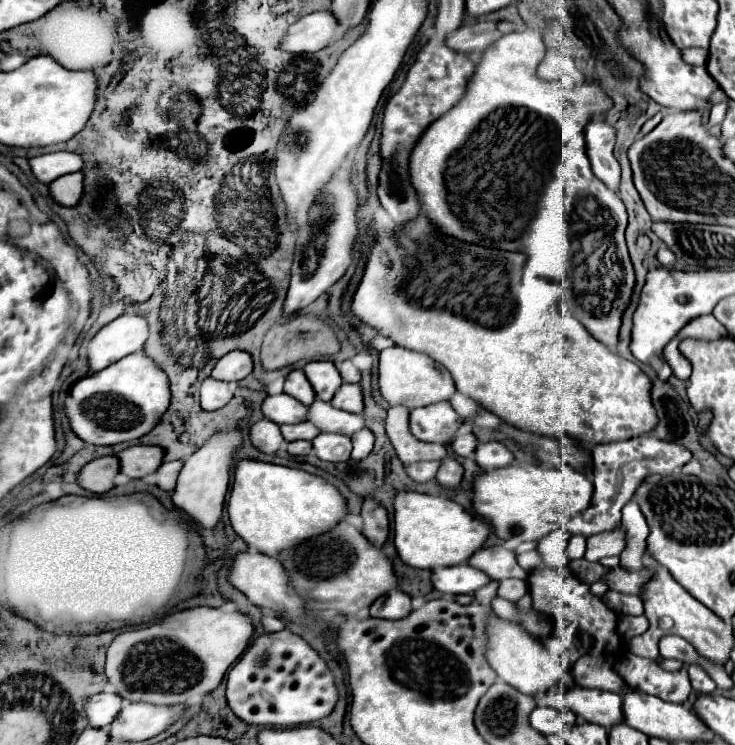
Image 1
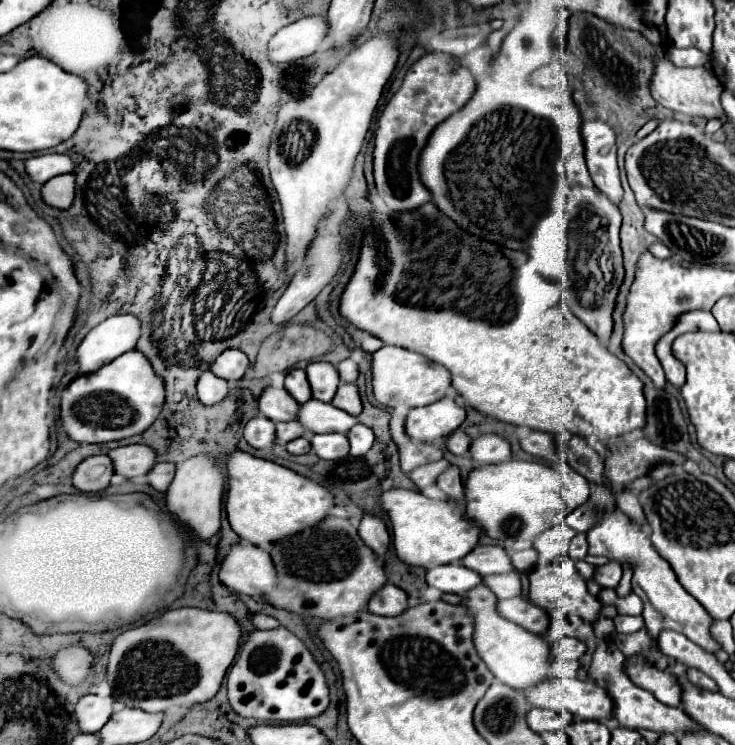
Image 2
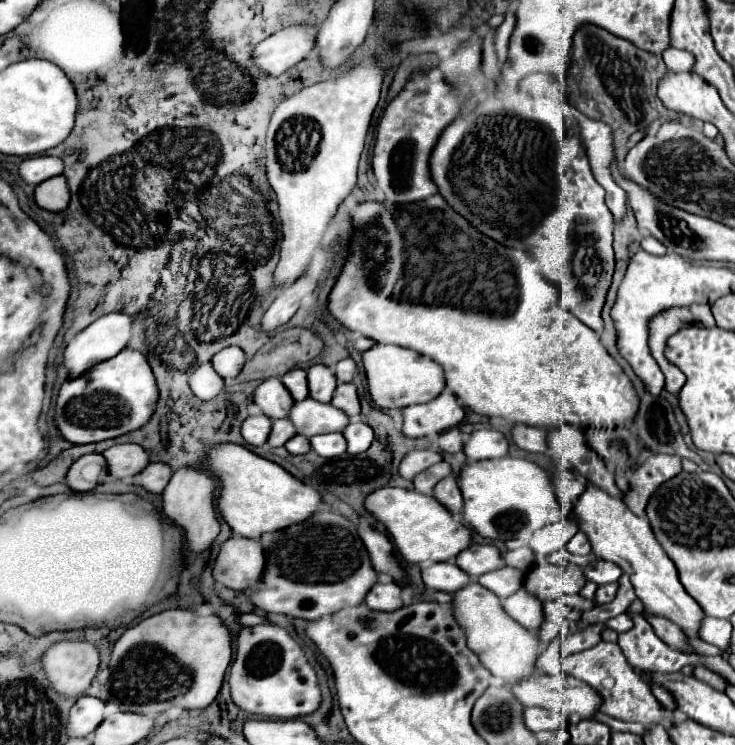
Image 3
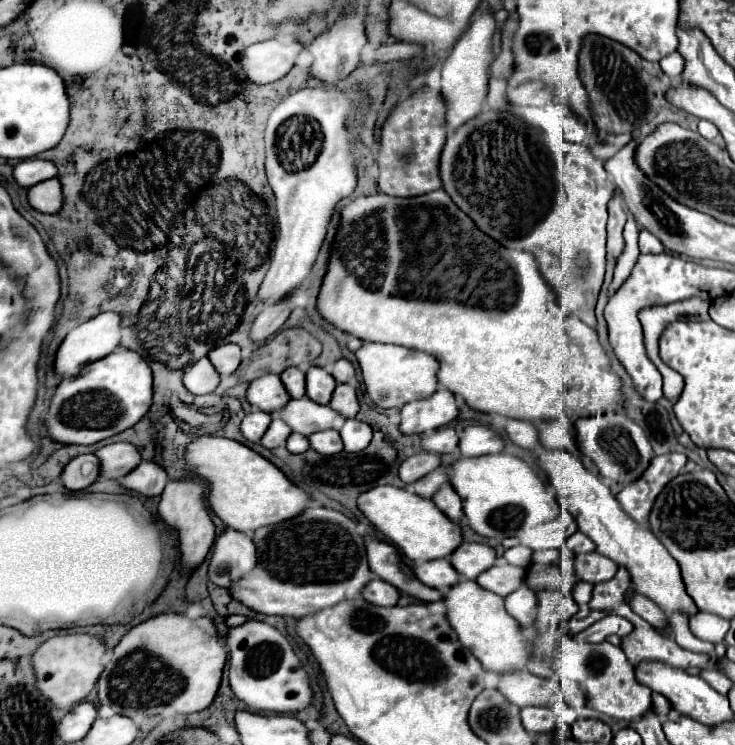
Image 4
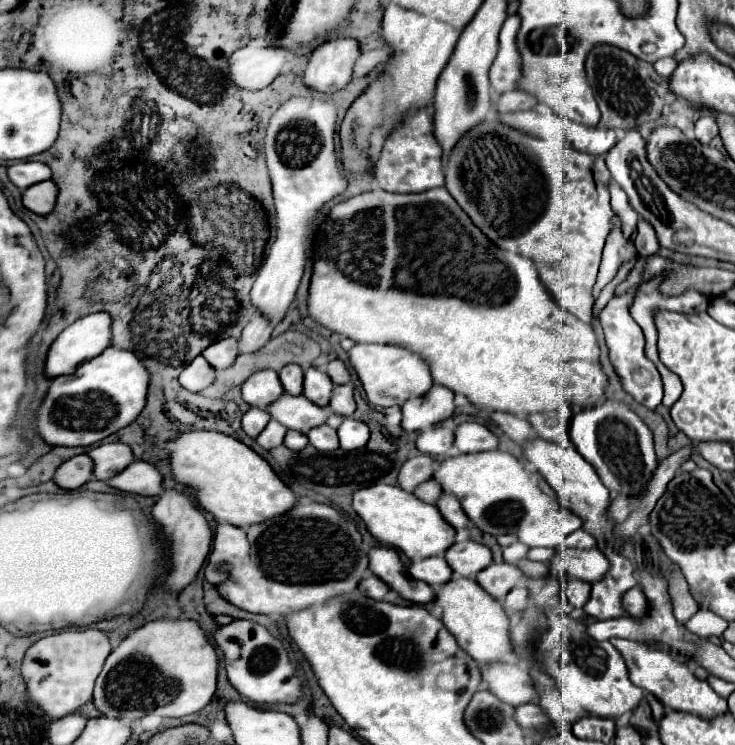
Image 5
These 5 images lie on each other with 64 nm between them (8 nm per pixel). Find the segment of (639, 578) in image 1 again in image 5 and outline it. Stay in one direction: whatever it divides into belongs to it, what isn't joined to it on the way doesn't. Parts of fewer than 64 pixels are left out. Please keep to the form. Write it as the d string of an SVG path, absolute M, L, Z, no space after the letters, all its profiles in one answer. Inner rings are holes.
M562 544L548 566L550 572L556 574L560 580L564 580L568 574L584 582L594 582L606 574L608 560L596 548L570 548Z

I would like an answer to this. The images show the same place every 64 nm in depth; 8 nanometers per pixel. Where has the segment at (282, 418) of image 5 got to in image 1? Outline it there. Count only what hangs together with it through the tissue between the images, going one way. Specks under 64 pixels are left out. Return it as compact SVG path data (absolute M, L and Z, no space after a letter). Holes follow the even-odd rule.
M314 400L308 406L306 420L312 422L320 432L336 432L344 436L352 436L356 430L366 426L362 414L340 412L338 408L332 408L332 404L322 400Z

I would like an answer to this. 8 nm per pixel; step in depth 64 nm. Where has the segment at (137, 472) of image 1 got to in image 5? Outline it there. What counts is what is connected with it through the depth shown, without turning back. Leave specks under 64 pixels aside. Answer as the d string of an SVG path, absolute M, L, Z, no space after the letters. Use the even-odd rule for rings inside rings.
M122 442L102 444L88 452L94 464L94 478L96 480L110 480L114 474L122 472L130 462L134 462L132 448Z

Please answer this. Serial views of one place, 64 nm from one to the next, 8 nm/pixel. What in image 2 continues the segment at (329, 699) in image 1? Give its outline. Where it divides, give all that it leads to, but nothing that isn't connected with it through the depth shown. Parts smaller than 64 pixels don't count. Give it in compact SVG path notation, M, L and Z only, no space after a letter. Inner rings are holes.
M284 626L254 630L246 636L228 674L228 700L244 718L262 722L302 722L328 708L328 686L320 666L300 638Z

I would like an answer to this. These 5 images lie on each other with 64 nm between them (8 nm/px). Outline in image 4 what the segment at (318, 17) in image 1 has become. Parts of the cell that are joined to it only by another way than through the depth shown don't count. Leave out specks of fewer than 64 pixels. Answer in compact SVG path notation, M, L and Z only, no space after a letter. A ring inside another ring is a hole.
M258 42L240 52L238 60L242 64L240 78L254 84L270 84L282 78L294 64L294 58L302 52L302 42Z

